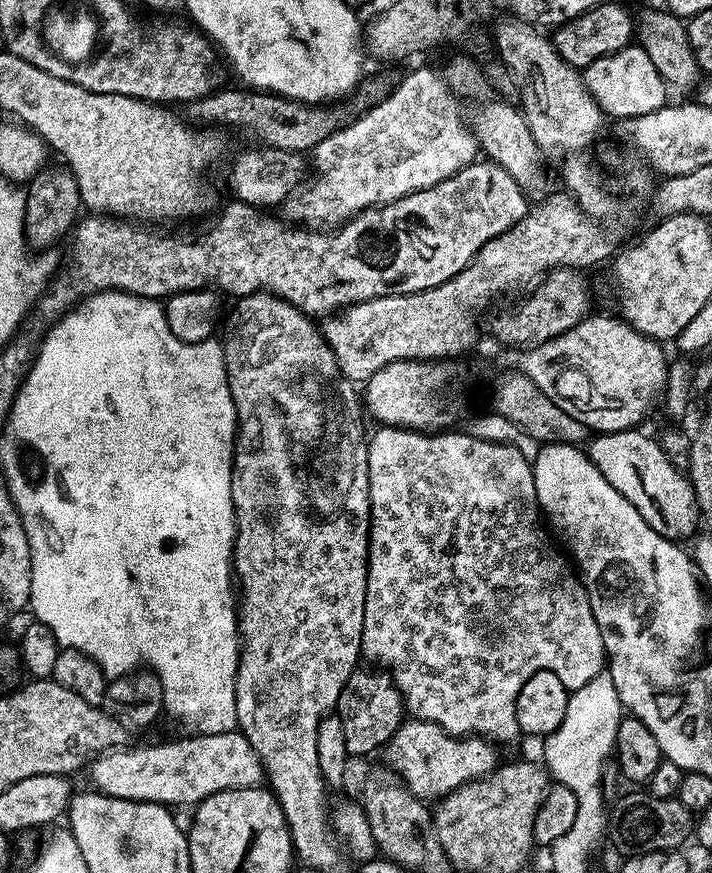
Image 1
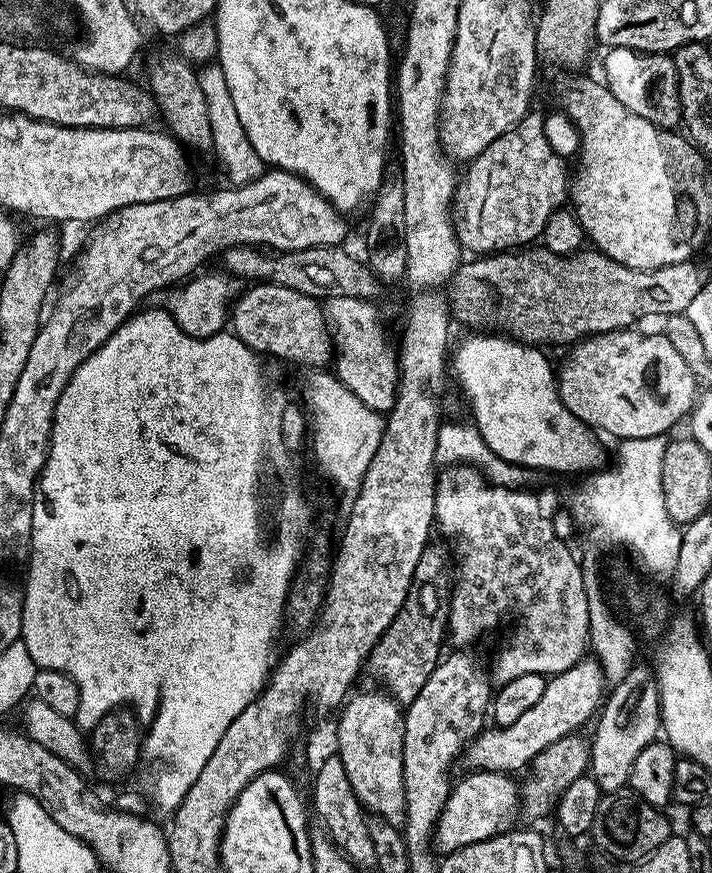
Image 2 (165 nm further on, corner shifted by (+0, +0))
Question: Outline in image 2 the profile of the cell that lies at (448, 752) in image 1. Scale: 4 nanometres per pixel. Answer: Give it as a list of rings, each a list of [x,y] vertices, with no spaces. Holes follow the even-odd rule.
[[[594,658],[582,659],[570,666],[570,670],[551,677],[546,690],[542,690],[542,698],[538,698],[536,705],[530,706],[526,714],[510,722],[510,726],[488,726],[478,733],[466,749],[467,767],[477,772],[523,773],[532,759],[546,750],[546,746],[558,742],[558,738],[579,733],[580,727],[597,715],[605,698],[604,668]]]

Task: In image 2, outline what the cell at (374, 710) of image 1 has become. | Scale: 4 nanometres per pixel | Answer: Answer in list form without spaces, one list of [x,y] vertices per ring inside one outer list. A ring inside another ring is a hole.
[[[436,542],[429,543],[428,547],[424,549],[422,558],[418,558],[418,566],[414,566],[414,578],[410,590],[406,594],[406,602],[402,602],[402,610],[398,610],[394,622],[390,622],[386,634],[382,634],[382,638],[368,656],[367,671],[372,671],[385,684],[380,683],[389,696],[392,696],[401,706],[412,704],[414,698],[418,698],[422,686],[426,686],[430,674],[434,674],[437,664],[442,659],[442,653],[445,651],[445,649],[443,650],[444,640],[446,644],[454,587],[453,573],[451,571],[448,573],[448,552],[450,556],[449,545],[447,548],[446,545],[436,544]]]

